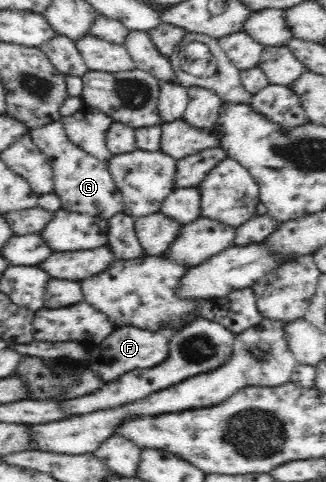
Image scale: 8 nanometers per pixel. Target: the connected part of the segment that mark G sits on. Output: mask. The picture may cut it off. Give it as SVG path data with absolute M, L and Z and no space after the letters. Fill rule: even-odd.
M61 120L30 129L29 135L54 170L53 192L60 196L63 208L106 221L122 212L124 201L108 169L108 162L99 160L76 146L66 134Z

